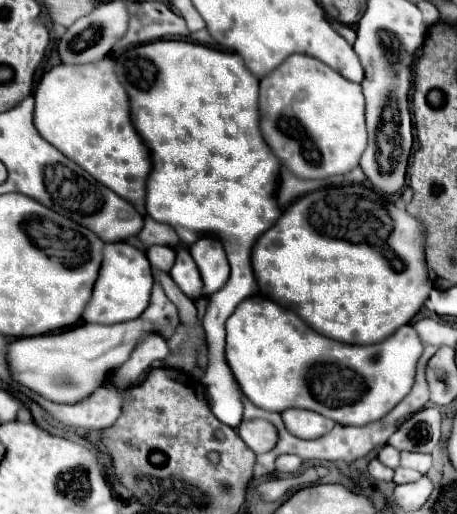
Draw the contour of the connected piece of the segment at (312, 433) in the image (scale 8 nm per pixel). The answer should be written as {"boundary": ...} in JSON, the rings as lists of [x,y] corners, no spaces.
{"boundary":[[[287,409],[281,413],[287,431],[299,439],[319,439],[333,429],[333,421],[307,409]]]}

